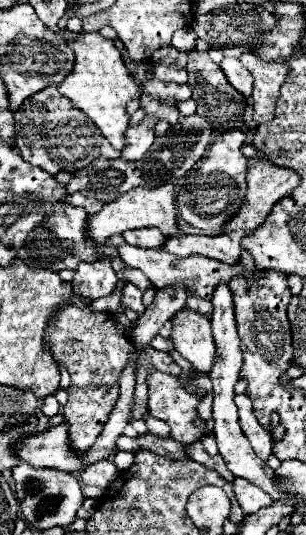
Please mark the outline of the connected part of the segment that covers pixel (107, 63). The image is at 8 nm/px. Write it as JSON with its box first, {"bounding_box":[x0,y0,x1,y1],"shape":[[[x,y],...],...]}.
{"bounding_box":[58,32,142,150],"shape":[[[98,32],[80,34],[74,40],[68,40],[70,48],[76,52],[76,68],[66,76],[66,80],[58,86],[60,94],[72,100],[72,104],[80,110],[84,110],[86,116],[92,118],[92,122],[100,128],[102,136],[116,148],[124,150],[126,144],[126,130],[130,126],[130,114],[128,114],[128,102],[140,100],[142,90],[132,78],[132,74],[126,70],[124,60],[120,52],[114,48],[112,40],[102,38]]]}

